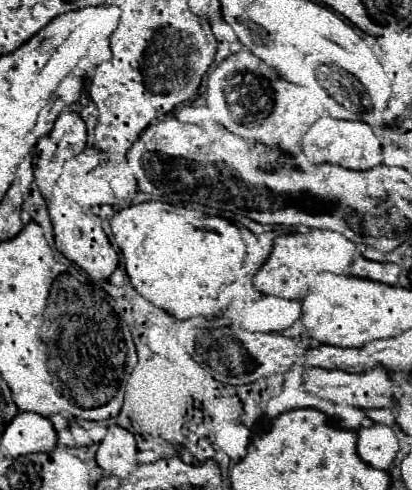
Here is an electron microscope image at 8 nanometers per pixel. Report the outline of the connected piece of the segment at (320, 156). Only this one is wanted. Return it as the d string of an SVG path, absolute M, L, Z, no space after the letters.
M327 111L327 115L323 115L321 121L317 121L307 131L303 145L305 145L305 155L315 165L317 163L333 163L333 165L341 165L347 169L365 171L365 169L373 169L383 163L381 143L371 125L367 125L363 121L339 121L339 119L333 119L329 115L329 111Z

